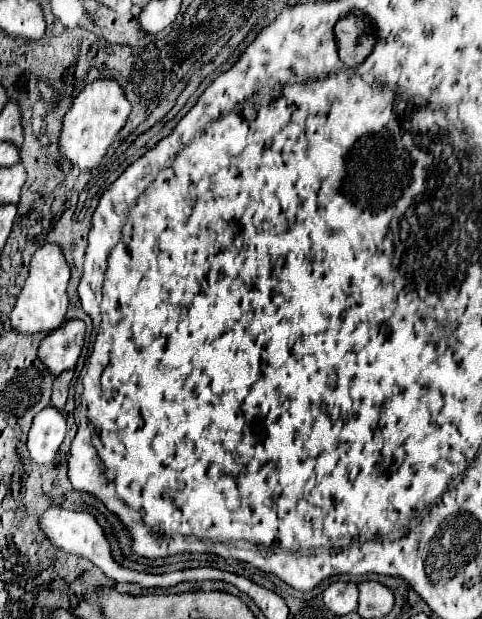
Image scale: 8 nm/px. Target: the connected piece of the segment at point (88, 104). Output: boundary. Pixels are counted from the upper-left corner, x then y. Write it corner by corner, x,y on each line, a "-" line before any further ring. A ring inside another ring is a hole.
100,79
88,83
72,101
70,109
62,119
62,131
58,139
58,151
78,165
82,171
94,169
108,151
108,145
114,141
118,131
124,127
130,115
130,103
122,87
114,79

